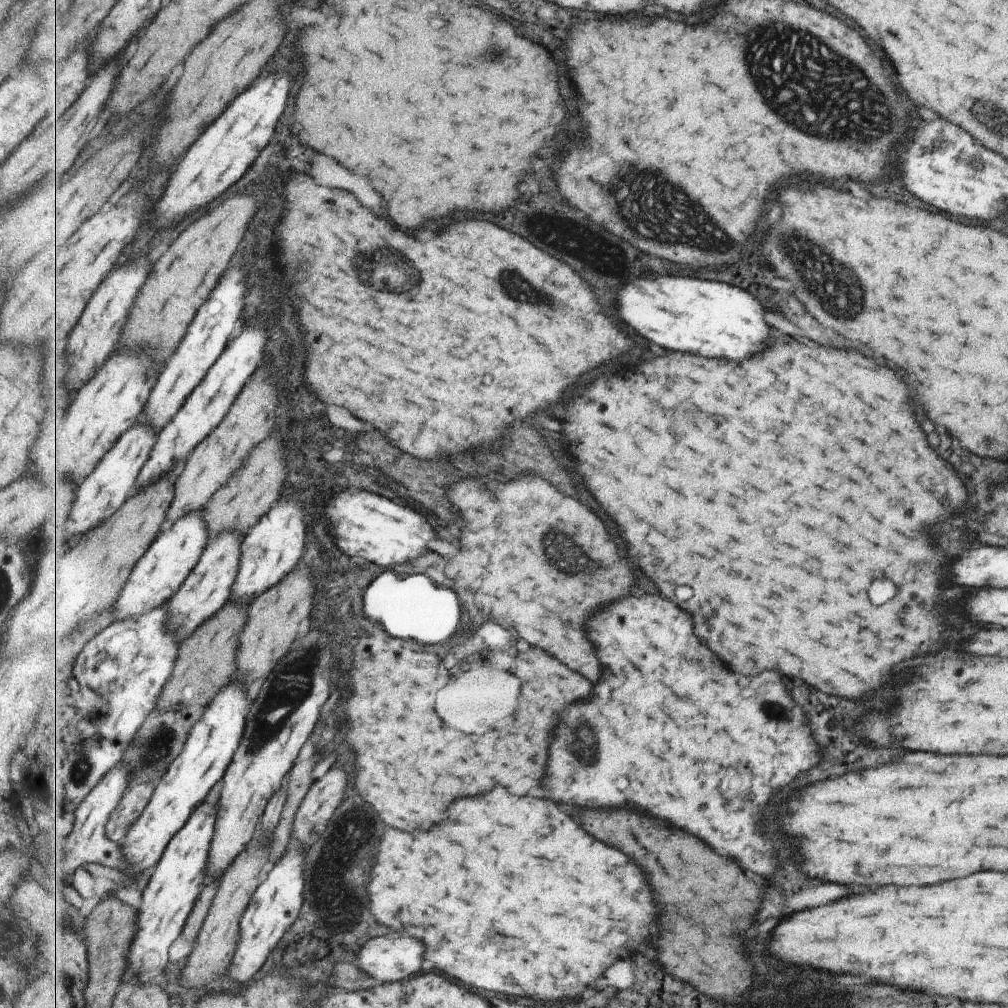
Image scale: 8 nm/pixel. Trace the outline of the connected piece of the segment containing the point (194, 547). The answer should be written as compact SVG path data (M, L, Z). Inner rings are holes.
M204 509L189 513L180 521L170 524L167 530L152 542L148 553L133 569L132 576L126 582L114 606L115 621L142 615L159 609L180 592L181 586L188 580L207 548L207 524L203 520Z

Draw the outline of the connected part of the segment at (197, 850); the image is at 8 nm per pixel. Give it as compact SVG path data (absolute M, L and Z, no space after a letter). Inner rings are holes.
M217 800L211 809L206 804L201 805L192 814L188 824L173 837L140 899L136 900L138 904L136 937L128 952L128 968L129 975L138 976L143 984L153 982L153 978L166 972L172 944L181 936L189 920L189 914L195 908L195 902L205 884L208 858L216 833L216 816L220 809L220 800Z

